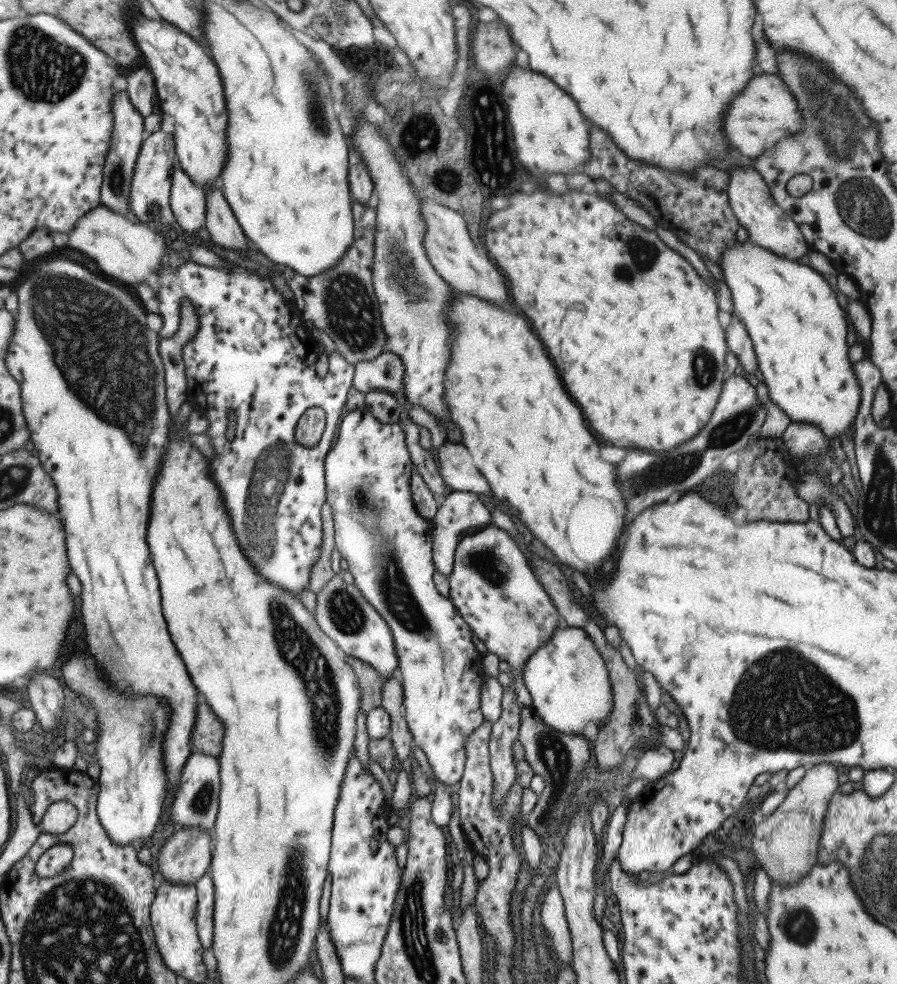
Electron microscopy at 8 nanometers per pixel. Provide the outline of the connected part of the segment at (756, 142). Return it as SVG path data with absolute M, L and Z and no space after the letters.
M761 71L755 74L726 110L723 133L730 146L740 150L744 156L756 158L784 137L799 133L803 127L803 118L795 100L778 75L762 74Z

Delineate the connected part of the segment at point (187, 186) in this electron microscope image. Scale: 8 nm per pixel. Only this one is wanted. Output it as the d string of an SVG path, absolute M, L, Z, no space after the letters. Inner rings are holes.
M180 166L174 167L172 174L170 207L184 235L198 237L200 229L206 227L205 190L192 182Z

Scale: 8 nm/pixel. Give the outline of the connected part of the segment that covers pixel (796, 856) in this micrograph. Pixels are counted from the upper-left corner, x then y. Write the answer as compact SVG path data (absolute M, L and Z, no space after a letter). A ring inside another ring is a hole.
M818 763L817 765L810 766L806 772L806 775L802 778L802 781L799 784L796 784L794 788L791 788L789 790L783 803L780 804L778 809L776 809L774 813L766 817L761 815L755 817L756 820L752 824L752 829L754 830L754 832L751 833L750 835L751 838L750 843L752 844L752 850L753 850L752 854L756 855L756 858L760 863L759 866L762 866L766 870L772 883L780 883L781 885L789 885L795 883L796 881L799 881L812 868L812 866L816 864L816 861L818 861L819 840L823 829L824 817L826 816L826 811L830 799L833 797L833 794L839 790L838 779L839 779L838 770L836 769L835 764L833 763Z

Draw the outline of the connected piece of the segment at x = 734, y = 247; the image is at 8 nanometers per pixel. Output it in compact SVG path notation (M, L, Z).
M750 239L745 242L736 240L735 243L728 245L727 249L721 254L719 266L722 268L722 274L724 275L723 282L726 283L726 286L728 286L732 292L733 314L744 324L745 331L751 338L753 349L757 356L759 378L767 385L771 401L777 404L791 418L792 423L803 422L818 425L829 441L834 437L842 435L847 430L850 430L850 428L854 426L855 418L858 414L861 388L857 381L853 364L848 360L849 346L846 343L846 335L850 329L848 329L848 325L846 324L847 312L843 301L839 297L839 293L834 287L833 281L818 271L815 271L811 266L800 264L791 258L773 253L771 250L758 246Z

